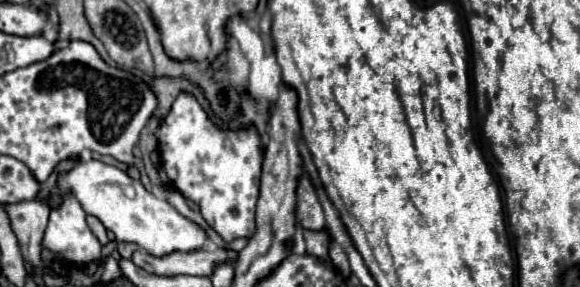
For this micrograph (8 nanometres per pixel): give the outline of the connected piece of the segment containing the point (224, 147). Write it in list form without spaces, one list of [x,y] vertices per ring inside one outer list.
[[[182,93],[164,123],[156,131],[162,163],[172,185],[200,207],[204,221],[226,241],[250,237],[254,233],[254,211],[260,191],[262,143],[258,131],[220,131],[206,117],[198,101]]]

